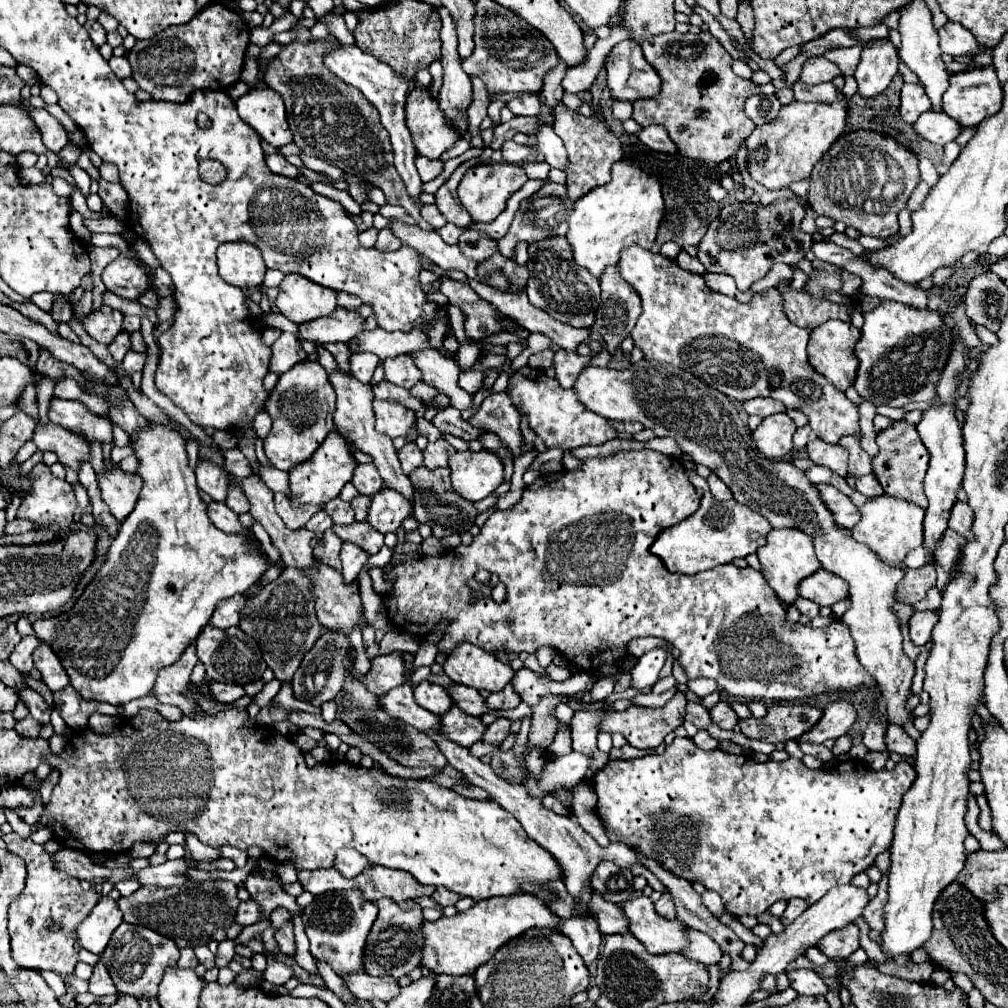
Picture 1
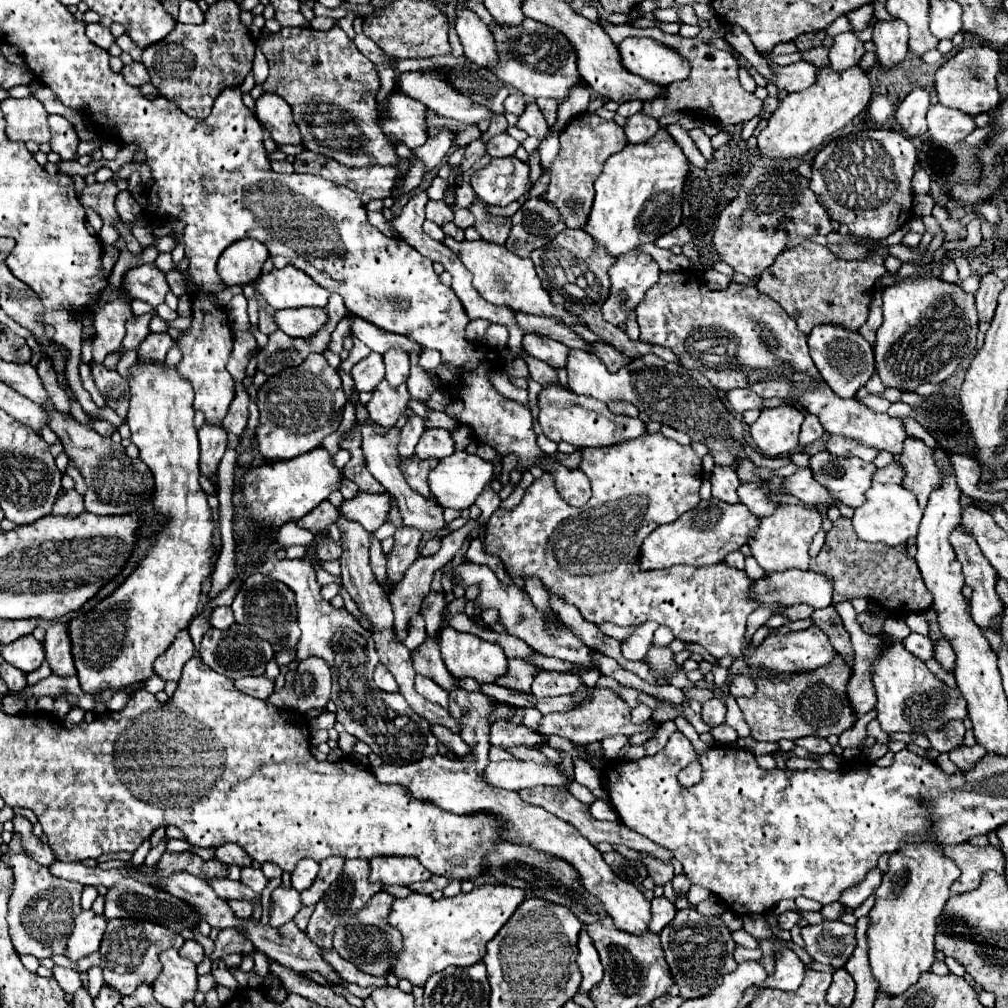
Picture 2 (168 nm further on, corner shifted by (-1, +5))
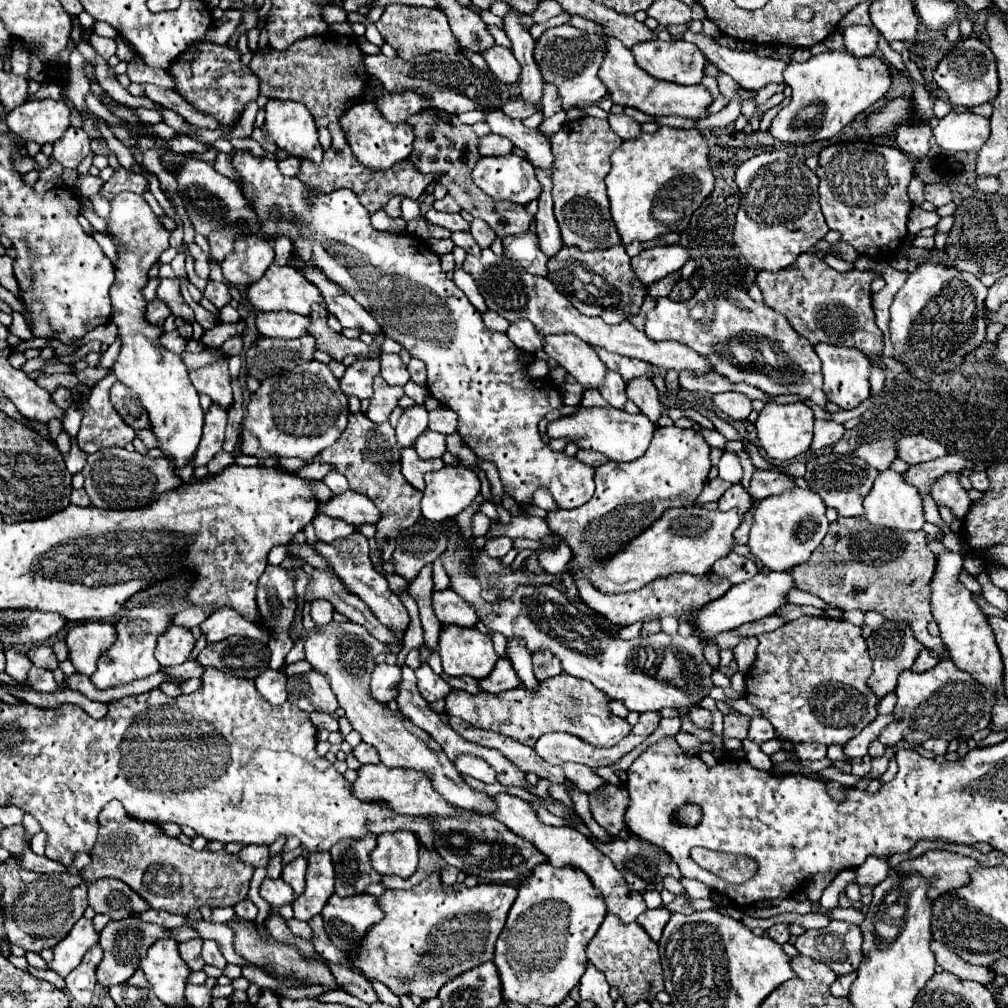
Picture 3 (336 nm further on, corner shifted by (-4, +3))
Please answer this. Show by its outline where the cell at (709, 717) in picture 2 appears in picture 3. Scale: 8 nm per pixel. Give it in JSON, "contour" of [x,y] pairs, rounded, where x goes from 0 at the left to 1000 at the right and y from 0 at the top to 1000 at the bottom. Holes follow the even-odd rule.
{"contour":[[[688,701],[684,711],[695,723],[705,723],[705,719],[707,719],[707,707],[703,703],[699,703],[699,701]]]}

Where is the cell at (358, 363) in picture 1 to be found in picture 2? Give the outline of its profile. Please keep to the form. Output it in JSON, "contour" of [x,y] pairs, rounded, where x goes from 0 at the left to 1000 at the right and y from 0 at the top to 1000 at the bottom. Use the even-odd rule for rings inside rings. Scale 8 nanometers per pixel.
{"contour":[[[367,350],[359,358],[355,358],[347,368],[351,382],[355,388],[371,388],[371,384],[381,376],[381,358],[379,352]]]}

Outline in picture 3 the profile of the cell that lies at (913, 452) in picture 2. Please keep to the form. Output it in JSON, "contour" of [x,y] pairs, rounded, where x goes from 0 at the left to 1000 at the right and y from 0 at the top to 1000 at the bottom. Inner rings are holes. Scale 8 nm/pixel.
{"contour":[[[947,467],[930,473],[924,479],[922,491],[930,501],[941,503],[949,515],[955,515],[961,509],[961,503],[965,501],[959,487],[951,479],[951,469],[947,469]]]}

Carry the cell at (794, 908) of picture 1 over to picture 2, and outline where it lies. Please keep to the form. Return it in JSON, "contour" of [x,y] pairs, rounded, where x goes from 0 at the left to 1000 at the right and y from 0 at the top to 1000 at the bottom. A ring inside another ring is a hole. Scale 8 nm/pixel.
{"contour":[[[780,904],[780,906],[772,908],[772,920],[780,922],[780,924],[784,924],[788,918],[792,918],[792,914],[794,914],[794,908],[788,904]]]}

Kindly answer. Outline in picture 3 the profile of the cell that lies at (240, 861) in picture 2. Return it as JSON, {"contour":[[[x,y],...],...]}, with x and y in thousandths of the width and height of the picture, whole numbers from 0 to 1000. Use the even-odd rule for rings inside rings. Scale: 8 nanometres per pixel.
{"contour":[[[247,838],[247,840],[241,840],[237,844],[237,852],[245,858],[251,858],[253,862],[255,860],[265,860],[265,854],[267,854],[267,840],[255,840],[255,838]]]}

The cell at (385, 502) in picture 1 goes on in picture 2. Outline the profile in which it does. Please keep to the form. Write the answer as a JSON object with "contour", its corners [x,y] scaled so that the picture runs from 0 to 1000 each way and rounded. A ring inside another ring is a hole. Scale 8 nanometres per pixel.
{"contour":[[[353,489],[351,495],[341,497],[335,505],[343,515],[357,519],[363,527],[371,529],[383,517],[383,511],[387,507],[387,493],[369,491],[369,489]]]}

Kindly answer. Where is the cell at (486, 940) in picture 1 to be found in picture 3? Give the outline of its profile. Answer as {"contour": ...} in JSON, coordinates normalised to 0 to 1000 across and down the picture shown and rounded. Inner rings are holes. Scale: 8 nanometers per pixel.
{"contour":[[[428,868],[406,884],[384,882],[376,890],[382,912],[366,922],[362,936],[346,947],[348,955],[362,969],[382,975],[392,987],[412,985],[418,991],[430,991],[441,971],[487,953],[489,936],[511,892],[513,882],[509,878],[479,876],[465,882],[451,876],[441,882],[436,868]]]}

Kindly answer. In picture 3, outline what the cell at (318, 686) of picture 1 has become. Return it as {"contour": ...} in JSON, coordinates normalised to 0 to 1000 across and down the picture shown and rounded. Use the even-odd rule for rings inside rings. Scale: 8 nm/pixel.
{"contour":[[[314,664],[287,672],[285,688],[287,695],[305,707],[309,705],[330,707],[334,703],[334,693],[328,686],[326,674]]]}

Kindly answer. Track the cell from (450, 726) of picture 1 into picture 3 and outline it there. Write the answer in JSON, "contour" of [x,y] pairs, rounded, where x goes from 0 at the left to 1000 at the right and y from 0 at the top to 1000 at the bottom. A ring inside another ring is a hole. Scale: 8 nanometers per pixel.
{"contour":[[[638,707],[636,709],[636,715],[628,721],[628,725],[614,737],[614,739],[608,739],[608,741],[604,742],[594,742],[594,741],[586,741],[580,735],[576,735],[576,733],[572,733],[570,729],[564,729],[564,727],[543,727],[543,729],[537,729],[535,733],[533,733],[533,737],[531,737],[531,745],[543,755],[543,757],[547,757],[547,759],[557,759],[557,757],[561,756],[568,756],[575,757],[578,759],[582,759],[584,761],[596,761],[596,759],[608,759],[612,753],[616,753],[620,747],[624,747],[624,745],[628,745],[634,737],[638,737],[648,725],[650,725],[650,721],[652,721],[652,717],[654,717],[654,709],[652,707]],[[638,711],[642,711],[642,713],[638,713]],[[642,721],[642,723],[640,723]],[[632,723],[640,723],[638,727],[632,727]]]}

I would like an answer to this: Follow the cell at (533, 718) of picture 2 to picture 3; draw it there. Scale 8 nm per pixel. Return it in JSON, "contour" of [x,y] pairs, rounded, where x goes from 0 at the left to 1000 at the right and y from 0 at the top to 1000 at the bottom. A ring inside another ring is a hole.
{"contour":[[[503,634],[503,652],[507,654],[509,664],[513,666],[519,682],[525,688],[531,688],[533,686],[533,674],[529,670],[525,646],[521,646],[521,642],[517,642],[517,638],[513,638],[513,634]]]}

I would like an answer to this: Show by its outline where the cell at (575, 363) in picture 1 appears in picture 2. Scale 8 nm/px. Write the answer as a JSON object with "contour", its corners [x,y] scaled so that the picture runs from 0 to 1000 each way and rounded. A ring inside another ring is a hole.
{"contour":[[[522,330],[520,336],[518,336],[518,346],[544,360],[546,364],[554,366],[554,364],[562,364],[562,352],[563,352],[563,344],[550,338],[548,334],[542,334],[542,332],[536,332],[536,330]]]}

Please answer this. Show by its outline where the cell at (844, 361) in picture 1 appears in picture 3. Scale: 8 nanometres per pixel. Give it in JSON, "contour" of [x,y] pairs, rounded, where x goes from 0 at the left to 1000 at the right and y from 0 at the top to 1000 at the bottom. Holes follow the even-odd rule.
{"contour":[[[811,340],[809,350],[816,360],[816,388],[822,398],[830,400],[834,406],[846,406],[856,396],[862,394],[862,370],[864,370],[864,356],[850,344],[832,344],[824,340]]]}

